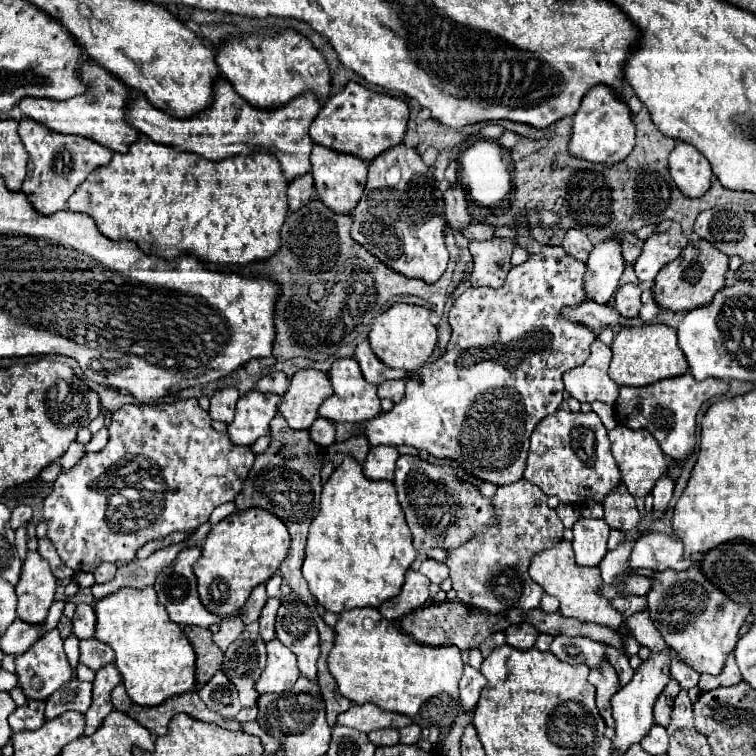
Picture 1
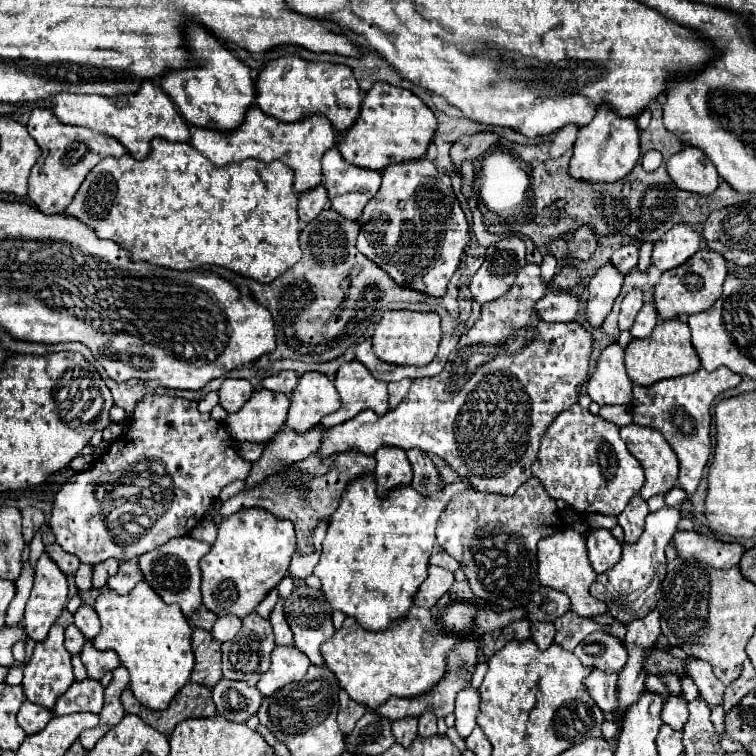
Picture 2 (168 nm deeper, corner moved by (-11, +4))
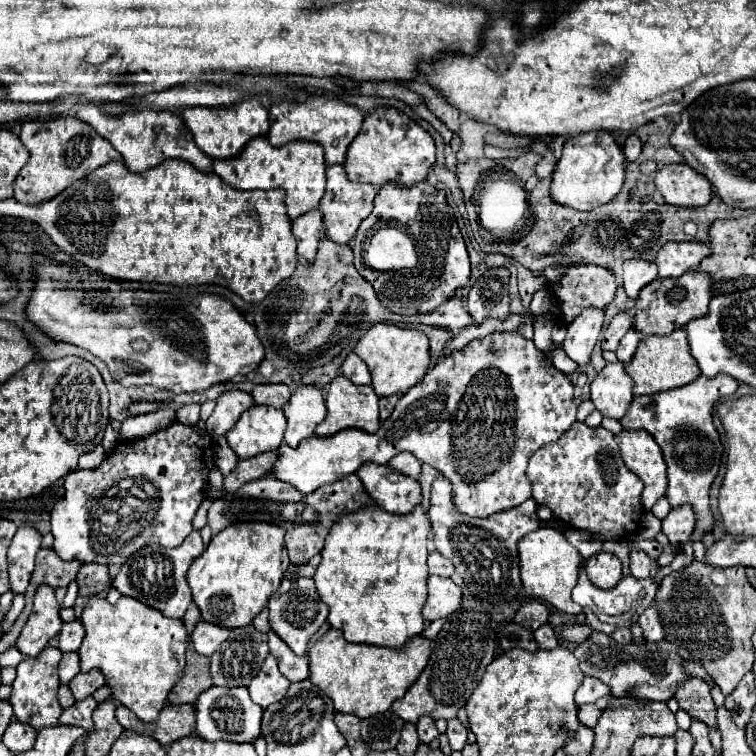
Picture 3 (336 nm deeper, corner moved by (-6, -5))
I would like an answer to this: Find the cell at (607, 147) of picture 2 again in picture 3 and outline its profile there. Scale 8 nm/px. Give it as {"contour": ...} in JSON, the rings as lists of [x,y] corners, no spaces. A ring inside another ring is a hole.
{"contour":[[[589,131],[571,137],[563,145],[563,155],[553,171],[551,197],[567,207],[579,211],[591,211],[603,203],[609,203],[625,181],[625,153],[609,131]]]}

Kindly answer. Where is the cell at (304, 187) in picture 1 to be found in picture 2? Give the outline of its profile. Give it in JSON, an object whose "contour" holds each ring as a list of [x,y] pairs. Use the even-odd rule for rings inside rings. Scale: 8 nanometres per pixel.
{"contour":[[[318,186],[310,192],[304,192],[300,194],[300,200],[298,200],[298,216],[304,224],[310,224],[328,204],[328,196],[326,196],[326,188],[324,186]]]}

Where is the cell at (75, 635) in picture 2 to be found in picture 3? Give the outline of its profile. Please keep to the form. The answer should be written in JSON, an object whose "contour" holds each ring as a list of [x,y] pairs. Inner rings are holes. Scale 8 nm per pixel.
{"contour":[[[63,653],[63,659],[59,663],[59,677],[61,683],[69,683],[79,673],[79,657],[77,653]]]}

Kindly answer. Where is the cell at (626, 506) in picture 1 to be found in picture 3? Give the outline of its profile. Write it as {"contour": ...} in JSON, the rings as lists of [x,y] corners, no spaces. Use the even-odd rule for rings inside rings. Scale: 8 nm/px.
{"contour":[[[631,549],[629,551],[629,561],[631,561],[631,573],[639,579],[655,577],[655,573],[659,571],[659,565],[655,561],[651,561],[647,557],[647,553],[643,553],[641,549]]]}

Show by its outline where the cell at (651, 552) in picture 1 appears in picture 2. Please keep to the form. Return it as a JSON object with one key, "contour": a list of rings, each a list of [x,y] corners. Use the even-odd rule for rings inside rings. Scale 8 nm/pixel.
{"contour":[[[676,532],[672,546],[684,560],[700,560],[712,568],[732,568],[748,550],[740,542],[720,542],[700,532]]]}

